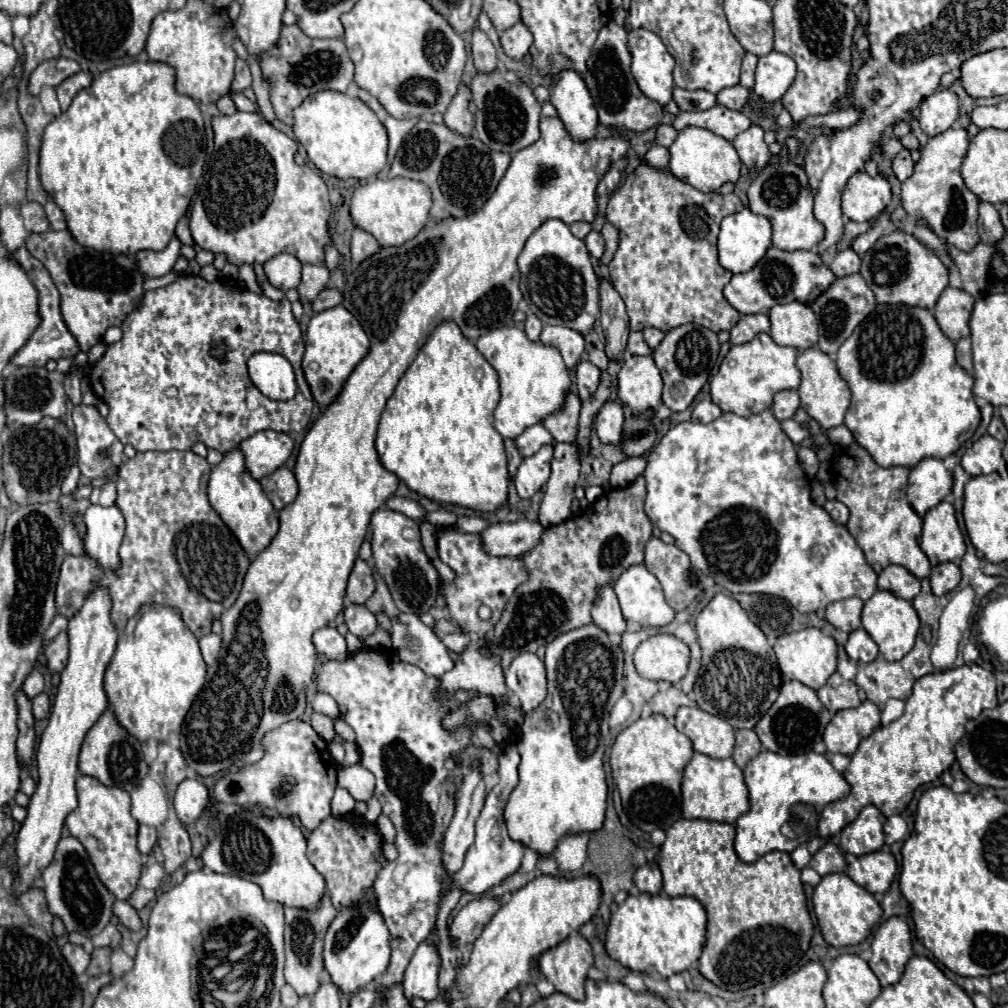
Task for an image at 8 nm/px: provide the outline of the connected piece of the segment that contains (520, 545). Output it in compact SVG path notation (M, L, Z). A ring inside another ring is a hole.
M516 521L490 525L480 533L482 547L492 557L522 557L542 535L544 527L538 521Z

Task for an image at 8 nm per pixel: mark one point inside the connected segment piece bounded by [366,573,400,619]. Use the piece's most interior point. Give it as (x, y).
(381, 602)

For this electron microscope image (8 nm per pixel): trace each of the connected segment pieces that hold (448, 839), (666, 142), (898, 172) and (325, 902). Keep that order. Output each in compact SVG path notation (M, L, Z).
M472 767L472 773L464 777L464 783L458 791L456 813L442 841L442 865L446 867L448 873L460 871L460 867L464 865L464 855L468 847L474 843L474 827L482 811L484 799L486 799L484 779L478 773L478 769Z
M660 125L658 127L658 131L656 131L656 145L660 145L660 147L670 147L672 143L674 143L674 139L676 139L676 131L674 131L674 127L672 125Z
M908 149L900 151L892 161L892 171L898 177L898 181L908 179L908 175L912 175L912 167L914 167L914 163L912 163L912 157L910 157Z
M328 893L324 895L320 909L314 913L284 907L284 915L286 915L286 969L284 969L284 977L286 977L286 983L292 985L292 989L300 997L302 995L312 997L320 989L322 975L324 975L324 965L322 965L324 935L326 935L332 919L336 917L336 913L338 911L332 907Z

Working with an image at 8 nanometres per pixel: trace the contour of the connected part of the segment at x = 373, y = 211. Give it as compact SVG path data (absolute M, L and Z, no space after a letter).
M376 179L372 183L360 185L354 189L352 203L350 203L350 215L356 223L356 227L370 233L382 247L400 247L408 239L414 239L420 229L428 221L432 199L428 187L424 183L416 183L412 179Z

